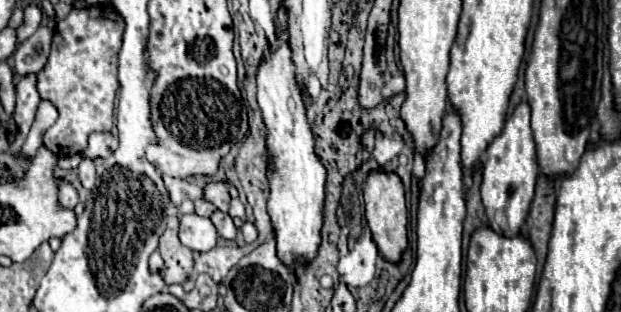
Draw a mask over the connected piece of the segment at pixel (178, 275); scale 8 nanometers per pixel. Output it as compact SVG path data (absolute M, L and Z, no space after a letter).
M172 215L168 219L168 227L166 227L164 235L160 237L158 251L164 259L162 277L164 277L166 285L184 283L192 273L192 251L188 247L184 247L178 239L178 217L176 215Z

